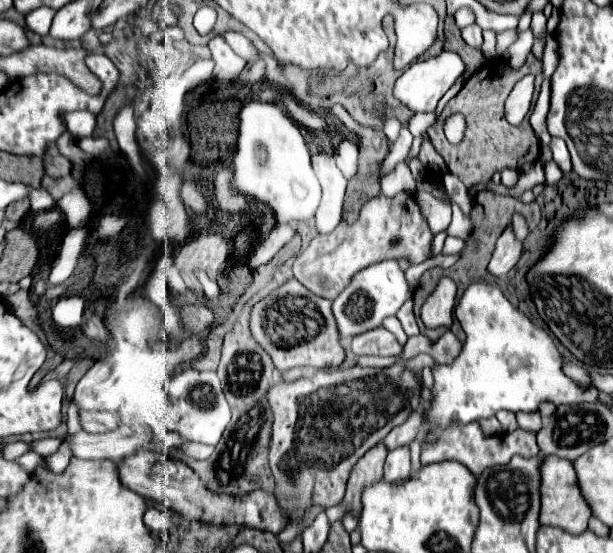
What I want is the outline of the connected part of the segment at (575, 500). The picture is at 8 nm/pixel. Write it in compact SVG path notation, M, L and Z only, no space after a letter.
M545 455L541 459L541 525L555 525L565 529L567 533L581 533L587 529L587 521L591 517L591 509L585 503L579 487L577 475L573 471L573 463L555 455Z

